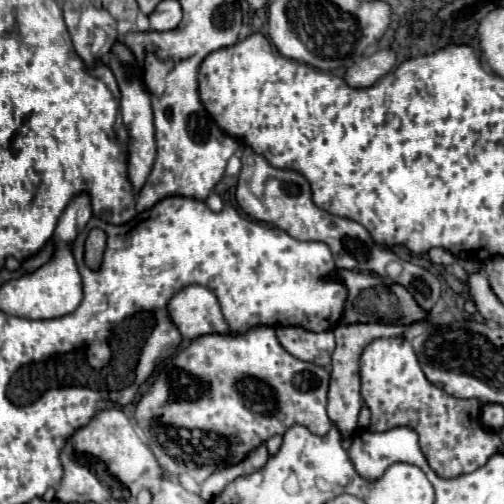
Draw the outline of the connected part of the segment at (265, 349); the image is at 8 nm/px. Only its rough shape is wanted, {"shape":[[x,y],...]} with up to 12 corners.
{"shape":[[272,327],[200,335],[136,401],[168,477],[202,483],[292,425],[330,373]]}

